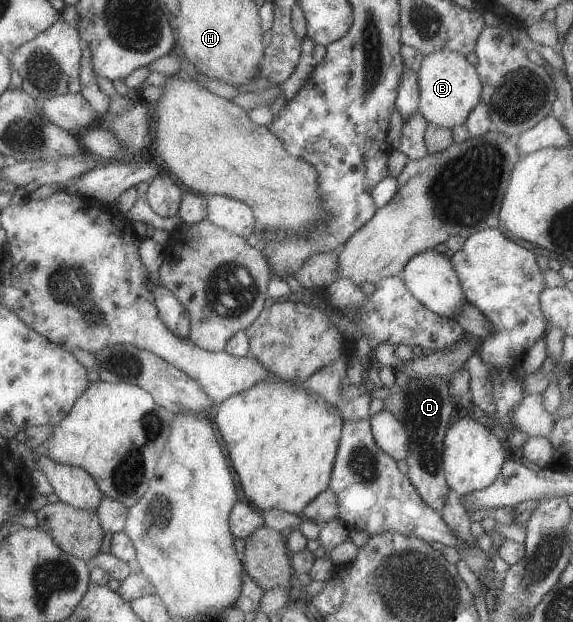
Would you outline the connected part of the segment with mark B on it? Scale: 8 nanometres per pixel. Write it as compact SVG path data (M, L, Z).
M439 49L425 55L417 76L419 111L428 123L451 129L464 125L469 113L481 102L482 82L476 67L467 61L466 56L451 49Z

